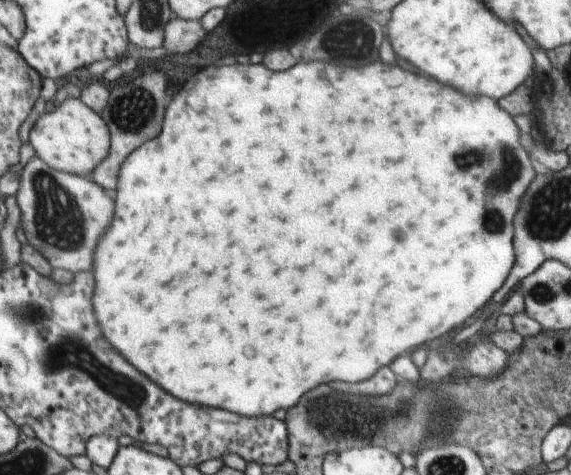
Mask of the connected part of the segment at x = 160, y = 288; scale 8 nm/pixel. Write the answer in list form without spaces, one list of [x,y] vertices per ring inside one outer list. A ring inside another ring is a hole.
[[[300,62],[294,68],[286,72],[272,72],[262,64],[236,64],[236,66],[208,66],[194,74],[186,88],[176,96],[172,102],[164,132],[156,140],[148,142],[140,150],[136,150],[122,167],[120,174],[120,190],[118,190],[118,200],[116,200],[116,218],[108,232],[102,236],[98,250],[96,250],[96,280],[98,280],[98,290],[94,297],[96,314],[104,336],[112,342],[122,356],[126,356],[128,362],[132,362],[136,368],[140,368],[146,376],[150,376],[156,384],[160,384],[166,392],[174,394],[176,398],[188,402],[188,404],[198,404],[198,406],[210,406],[210,408],[224,408],[228,412],[240,414],[240,416],[272,416],[276,410],[287,410],[296,406],[302,394],[308,390],[324,384],[324,382],[360,382],[370,376],[380,366],[388,366],[394,358],[398,358],[404,352],[410,352],[412,348],[430,342],[434,338],[440,338],[448,334],[452,328],[460,327],[460,324],[472,324],[476,316],[489,309],[496,296],[500,296],[500,290],[504,283],[508,282],[510,270],[515,267],[514,260],[514,226],[512,220],[518,212],[520,198],[524,196],[526,186],[534,180],[534,168],[530,162],[530,156],[526,154],[524,146],[520,144],[518,138],[518,124],[512,124],[512,118],[498,106],[496,100],[488,96],[478,96],[478,98],[468,98],[466,94],[462,96],[460,92],[438,84],[436,80],[430,80],[422,74],[412,74],[402,70],[400,66],[386,66],[382,62],[372,62],[362,68],[354,66],[338,66],[338,64],[328,64],[328,62]]]

